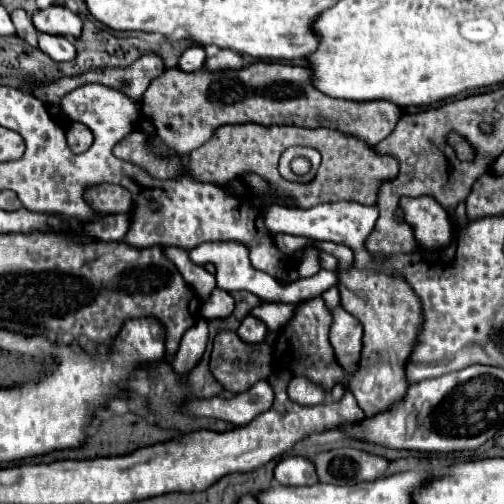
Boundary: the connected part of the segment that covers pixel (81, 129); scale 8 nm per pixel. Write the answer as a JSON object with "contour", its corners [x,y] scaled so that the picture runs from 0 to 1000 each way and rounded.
{"contour":[[[147,242],[147,262],[143,262],[143,302],[163,306],[183,290],[183,262],[175,250]]]}

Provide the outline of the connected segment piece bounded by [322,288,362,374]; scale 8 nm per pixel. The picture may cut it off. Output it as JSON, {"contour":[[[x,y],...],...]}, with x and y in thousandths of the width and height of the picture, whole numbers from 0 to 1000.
{"contour":[[[655,571],[639,583],[647,607],[659,619],[659,647],[655,647],[655,679],[667,698],[671,722],[683,730],[687,742],[706,742],[714,694],[718,694],[718,647],[714,639],[694,627],[675,607],[675,579],[671,571]]]}

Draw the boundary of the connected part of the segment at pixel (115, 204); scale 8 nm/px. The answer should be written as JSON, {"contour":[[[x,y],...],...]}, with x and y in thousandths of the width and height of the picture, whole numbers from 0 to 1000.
{"contour":[[[198,365],[198,369],[179,373],[171,381],[171,397],[179,401],[179,409],[187,417],[214,421],[214,425],[258,421],[258,413],[262,413],[258,381],[238,369],[222,369],[222,365]]]}

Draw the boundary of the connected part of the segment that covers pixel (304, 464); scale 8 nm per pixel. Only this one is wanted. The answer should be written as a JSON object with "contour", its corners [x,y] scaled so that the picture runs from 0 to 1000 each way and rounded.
{"contour":[[[567,905],[544,929],[544,948],[560,964],[619,964],[631,960],[627,925],[599,905]]]}

